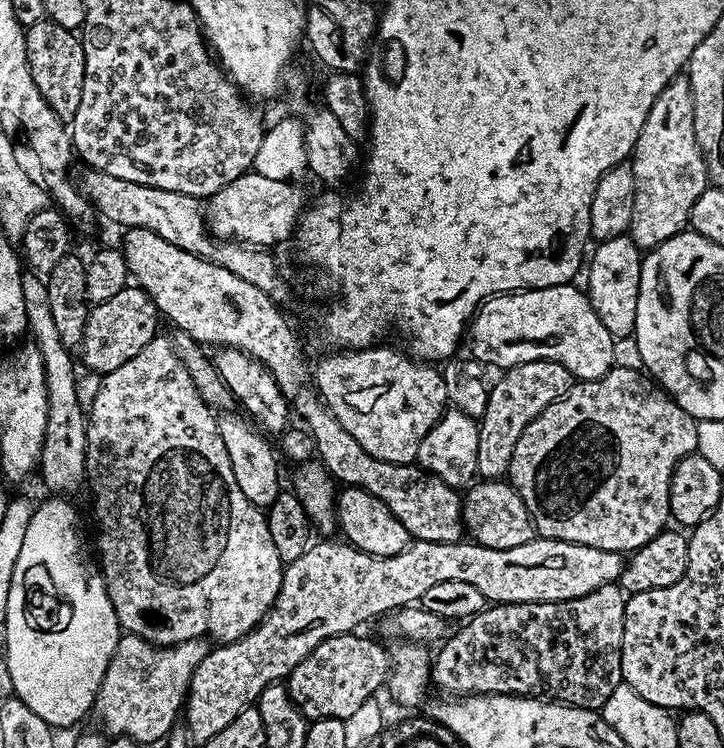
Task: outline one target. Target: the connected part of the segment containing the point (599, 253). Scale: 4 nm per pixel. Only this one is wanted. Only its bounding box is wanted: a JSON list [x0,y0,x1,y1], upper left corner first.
[586,234,642,338]

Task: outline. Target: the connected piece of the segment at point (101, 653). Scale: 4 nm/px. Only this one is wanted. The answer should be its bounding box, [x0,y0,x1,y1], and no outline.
[2,498,122,730]

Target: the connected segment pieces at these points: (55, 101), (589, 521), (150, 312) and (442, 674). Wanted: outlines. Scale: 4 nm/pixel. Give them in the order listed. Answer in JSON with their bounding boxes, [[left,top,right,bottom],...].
[[24,18,84,121],[506,366,698,554],[78,286,162,374],[431,583,626,709]]

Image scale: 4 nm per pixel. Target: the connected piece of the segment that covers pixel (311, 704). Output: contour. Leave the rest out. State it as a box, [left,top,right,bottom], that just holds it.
[286,634,390,720]

